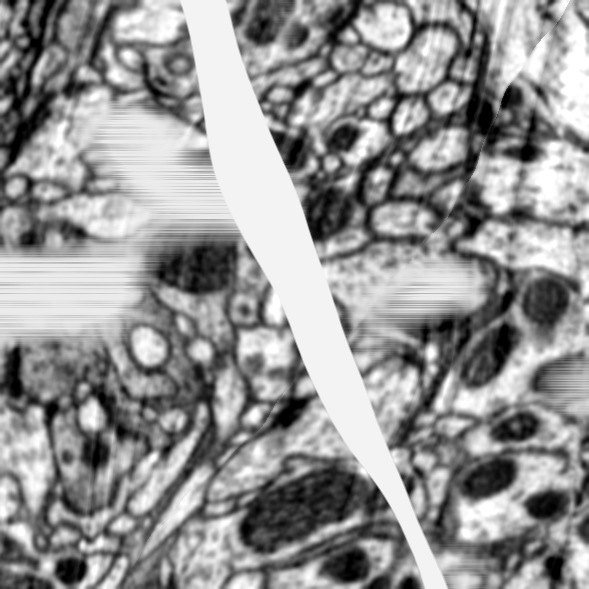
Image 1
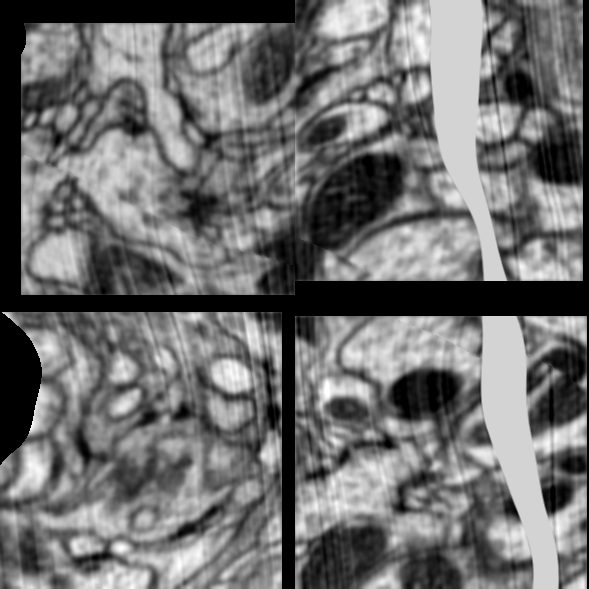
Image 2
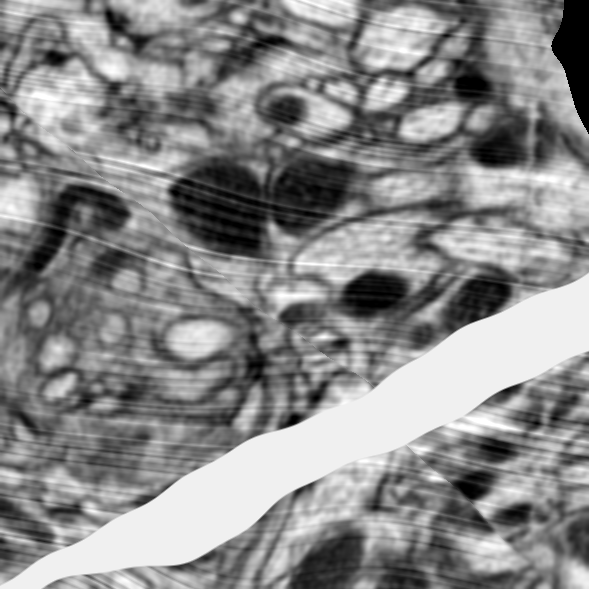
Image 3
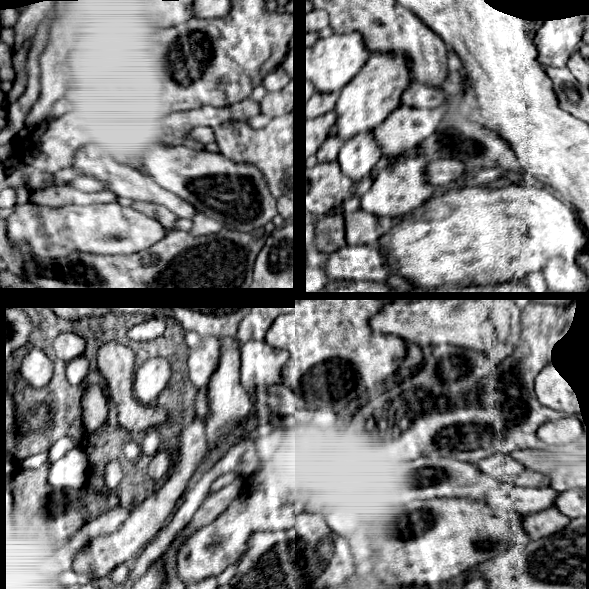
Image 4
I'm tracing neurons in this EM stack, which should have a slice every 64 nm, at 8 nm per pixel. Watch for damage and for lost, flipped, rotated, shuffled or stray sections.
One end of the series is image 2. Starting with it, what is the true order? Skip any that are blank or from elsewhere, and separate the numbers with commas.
2, 3, 1, 4

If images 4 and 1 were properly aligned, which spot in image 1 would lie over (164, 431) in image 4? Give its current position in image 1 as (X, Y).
(169, 397)

